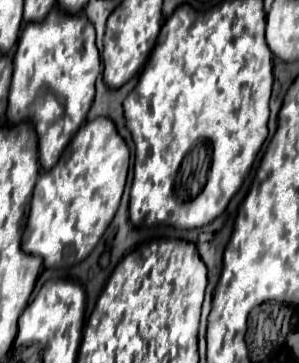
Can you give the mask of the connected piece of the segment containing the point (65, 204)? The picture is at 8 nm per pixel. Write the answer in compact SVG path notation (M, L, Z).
M96 118L92 122L86 122L66 146L60 162L52 170L40 174L30 202L28 224L22 236L22 250L26 254L40 256L46 268L60 268L66 264L82 262L94 250L120 206L128 176L128 160L130 150L116 132L116 126L110 118Z

